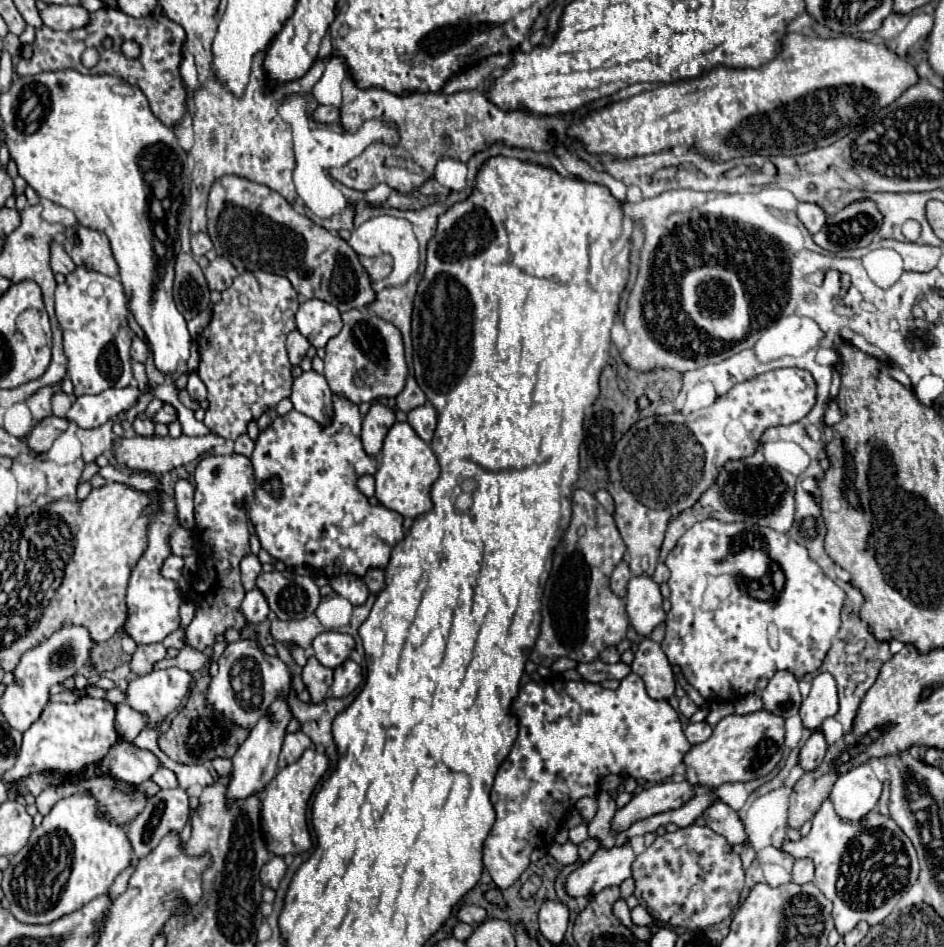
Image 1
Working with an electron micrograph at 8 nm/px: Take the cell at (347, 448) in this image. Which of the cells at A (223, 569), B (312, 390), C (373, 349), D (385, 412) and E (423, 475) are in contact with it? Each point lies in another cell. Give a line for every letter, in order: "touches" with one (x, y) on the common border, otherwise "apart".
A: touches (249, 506)
B: touches (315, 419)
C: touches (345, 397)
D: touches (362, 442)
E: touches (392, 509)

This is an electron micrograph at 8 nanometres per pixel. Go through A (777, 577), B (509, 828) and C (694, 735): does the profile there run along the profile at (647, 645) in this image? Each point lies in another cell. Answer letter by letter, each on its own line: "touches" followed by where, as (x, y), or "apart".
A: touches (665, 656)
B: touches (645, 687)
C: apart

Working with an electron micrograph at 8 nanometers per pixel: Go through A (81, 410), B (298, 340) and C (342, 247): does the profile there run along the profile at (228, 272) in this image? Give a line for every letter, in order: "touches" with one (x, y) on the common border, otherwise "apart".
A: apart
B: apart
C: touches (228, 261)

